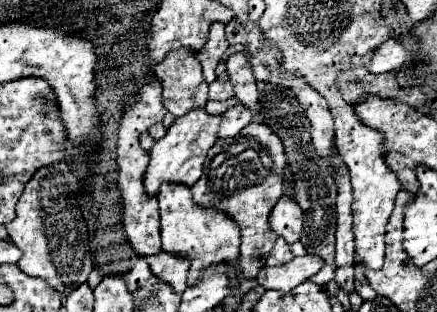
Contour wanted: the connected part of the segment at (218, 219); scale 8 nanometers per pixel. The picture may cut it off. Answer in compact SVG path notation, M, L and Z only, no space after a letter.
M162 183L158 191L158 203L160 203L160 235L162 235L162 249L168 253L190 257L190 273L188 273L188 285L194 285L194 281L200 275L202 267L208 267L212 263L228 263L232 275L232 285L238 287L236 277L236 257L239 256L240 231L238 223L232 221L228 215L216 211L214 207L200 207L192 199L192 191L188 185L182 183Z

